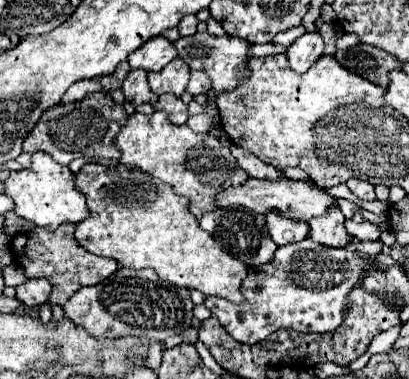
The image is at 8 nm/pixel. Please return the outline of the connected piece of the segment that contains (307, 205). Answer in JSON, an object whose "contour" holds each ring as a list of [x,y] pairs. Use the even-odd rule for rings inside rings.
{"contour":[[[250,178],[242,186],[232,186],[224,190],[218,198],[220,206],[246,206],[252,212],[258,214],[268,214],[268,212],[278,212],[284,218],[308,222],[310,218],[316,218],[320,214],[326,214],[328,208],[336,206],[336,198],[330,196],[326,190],[314,186],[308,180],[288,180],[288,178],[278,178],[278,180],[256,180]]]}

